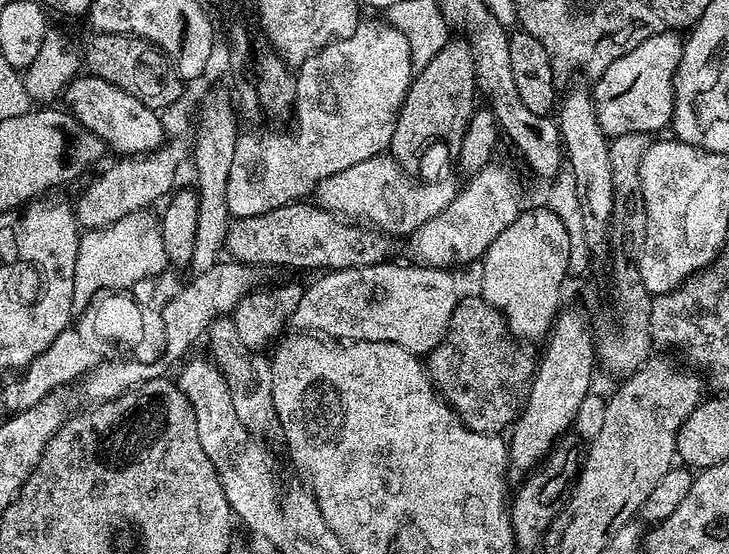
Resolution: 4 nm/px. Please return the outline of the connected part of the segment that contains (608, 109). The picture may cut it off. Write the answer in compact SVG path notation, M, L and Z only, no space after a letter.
M672 30L657 32L634 50L622 54L622 58L610 62L604 73L595 77L592 101L598 126L602 126L605 136L611 138L631 132L655 134L671 125L674 108L672 79L676 76L676 67L684 49L684 40L676 36L679 35Z

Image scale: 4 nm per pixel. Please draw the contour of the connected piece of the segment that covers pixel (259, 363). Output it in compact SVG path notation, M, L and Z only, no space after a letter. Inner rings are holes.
M219 316L209 324L207 340L212 347L211 359L226 378L230 402L234 406L234 414L238 414L238 422L242 422L242 426L246 426L257 438L277 435L280 432L280 423L274 410L274 374L271 359L263 351L246 346L246 342L238 338L238 330L228 316Z

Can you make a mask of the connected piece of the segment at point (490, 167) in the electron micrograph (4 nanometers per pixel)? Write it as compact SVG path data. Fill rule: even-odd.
M490 162L484 168L471 173L467 177L468 185L461 187L456 196L442 210L442 214L434 214L428 222L422 222L411 236L407 237L406 244L412 251L411 259L421 266L429 268L451 269L451 264L468 264L479 261L484 251L518 218L522 211L524 188L516 177L516 172L508 164Z

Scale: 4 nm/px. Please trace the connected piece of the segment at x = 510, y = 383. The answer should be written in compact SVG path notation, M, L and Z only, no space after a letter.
M461 295L454 306L454 314L450 314L446 334L438 346L427 353L428 377L466 427L475 432L500 434L515 423L524 409L529 385L537 369L537 361L534 358L532 360L532 348L531 343L521 342L509 332L504 316L494 306L486 303L483 296Z

